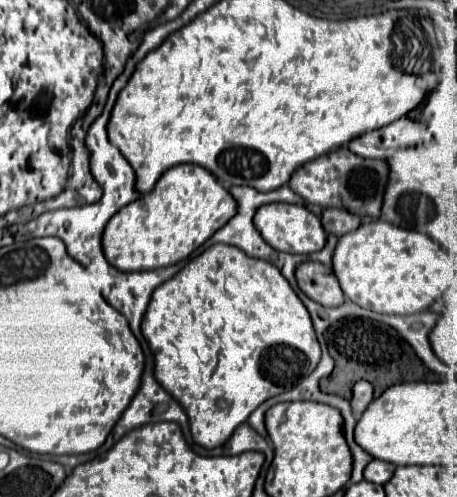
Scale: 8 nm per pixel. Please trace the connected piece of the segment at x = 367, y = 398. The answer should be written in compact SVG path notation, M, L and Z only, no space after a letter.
M359 380L353 384L353 398L351 398L351 410L353 416L359 418L359 414L369 406L369 402L373 400L373 388L369 382Z

